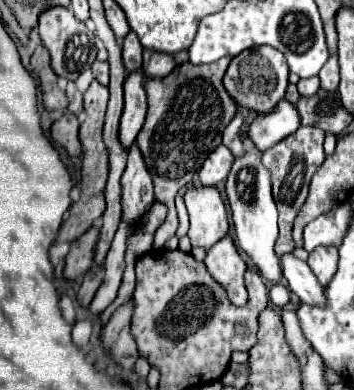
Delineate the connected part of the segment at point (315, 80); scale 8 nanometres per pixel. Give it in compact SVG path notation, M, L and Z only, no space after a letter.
M319 76L307 78L307 80L299 80L297 82L297 90L301 96L313 96L319 90Z

